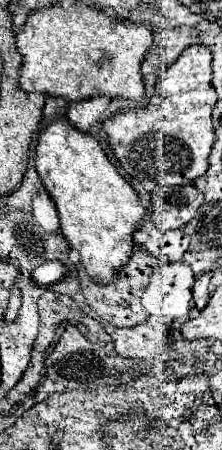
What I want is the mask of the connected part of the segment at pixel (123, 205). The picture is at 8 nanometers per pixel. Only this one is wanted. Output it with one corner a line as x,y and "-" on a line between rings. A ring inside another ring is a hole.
57,117
37,139
35,167
55,201
61,233
79,251
85,271
97,281
107,283
129,261
133,251
133,231
143,221
145,207
135,189
109,161
99,141
79,131
67,117

